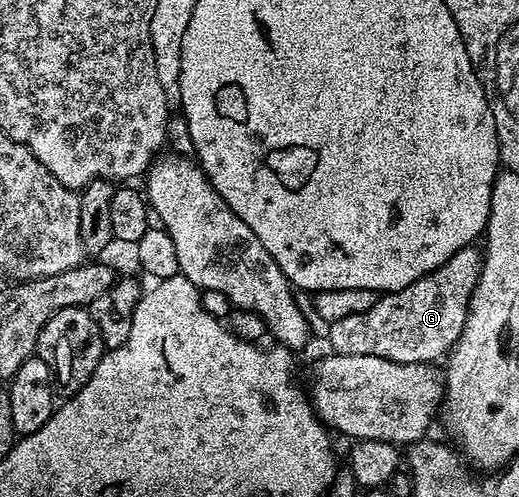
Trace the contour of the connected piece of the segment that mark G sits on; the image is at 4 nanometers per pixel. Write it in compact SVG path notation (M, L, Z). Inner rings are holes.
M478 247L461 249L456 251L456 255L452 255L452 259L448 259L443 265L436 267L436 271L416 279L416 283L395 293L381 294L375 304L378 311L374 311L374 327L370 325L370 339L374 337L372 339L374 343L370 343L370 345L338 345L333 352L338 355L379 356L380 359L400 364L441 362L464 331L472 291L476 287L482 271L482 255L483 250ZM412 297L420 297L420 299L412 299ZM404 303L406 303L404 315L398 315L396 305L404 305ZM384 309L390 309L390 341L386 341L388 335L382 335L378 331L378 325L382 325L386 319Z

